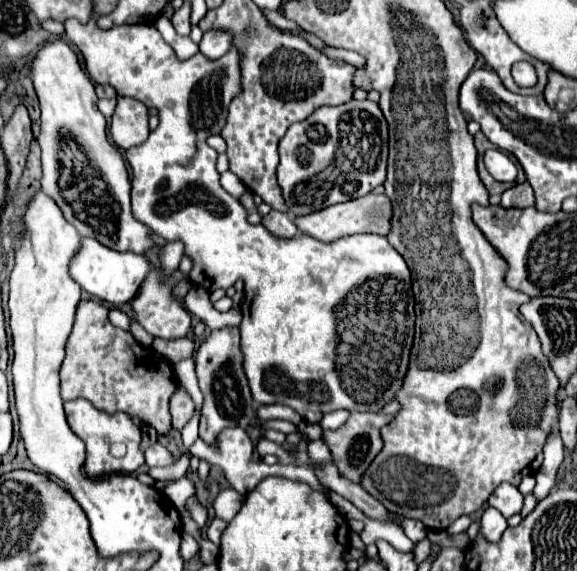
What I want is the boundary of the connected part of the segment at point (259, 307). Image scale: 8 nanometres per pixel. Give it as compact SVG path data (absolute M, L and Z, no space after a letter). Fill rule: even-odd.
M71 19L65 21L65 35L81 51L93 81L109 83L117 95L139 99L159 111L159 125L149 133L149 139L125 153L133 171L133 215L165 241L181 239L185 243L185 253L193 259L193 271L189 275L195 285L203 285L209 291L226 290L237 279L245 281L241 347L253 399L259 405L289 405L307 423L319 423L325 413L335 409L381 411L401 389L409 365L415 325L409 269L403 257L381 235L351 235L333 243L321 243L309 235L277 239L269 235L263 225L247 223L243 205L219 185L219 173L215 169L217 151L205 141L209 135L221 131L227 119L227 107L239 93L237 49L231 49L217 61L209 61L201 53L179 61L155 25L121 25L103 31L93 21L81 25ZM285 379L289 379L289 383L321 385L285 385Z

